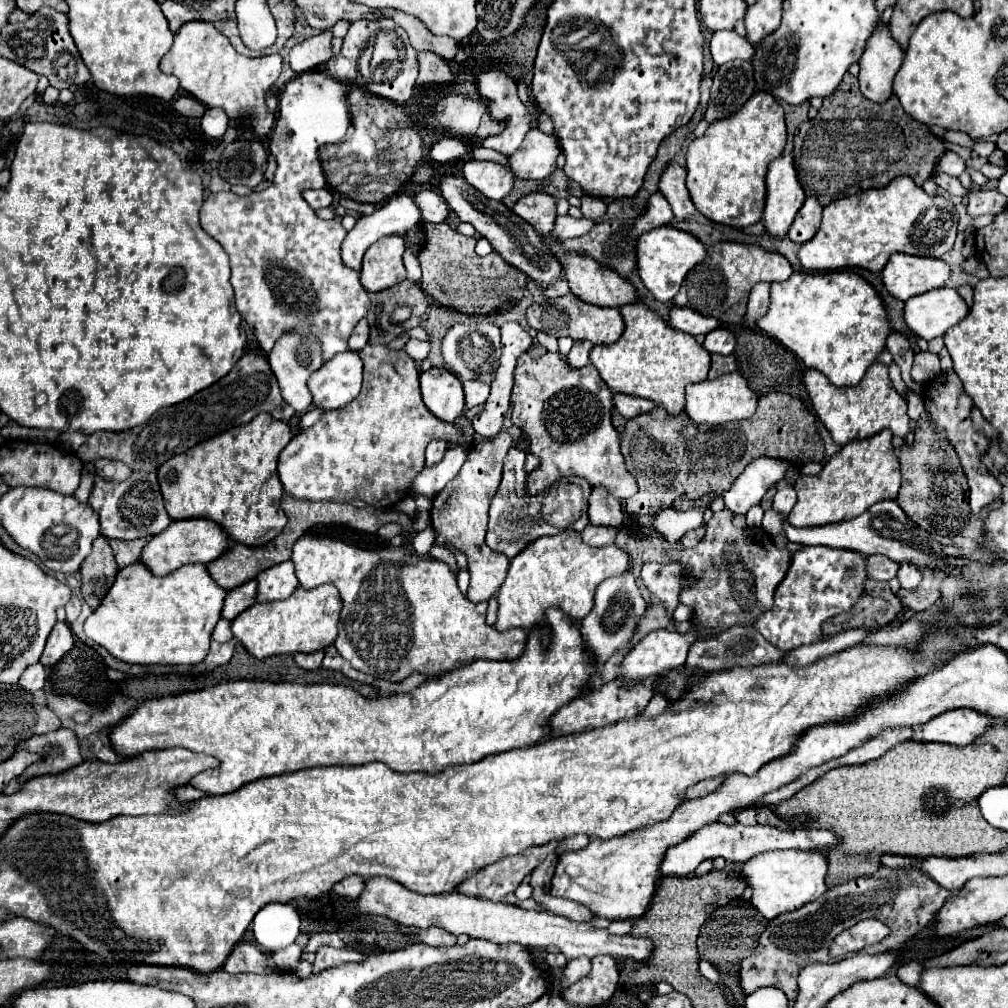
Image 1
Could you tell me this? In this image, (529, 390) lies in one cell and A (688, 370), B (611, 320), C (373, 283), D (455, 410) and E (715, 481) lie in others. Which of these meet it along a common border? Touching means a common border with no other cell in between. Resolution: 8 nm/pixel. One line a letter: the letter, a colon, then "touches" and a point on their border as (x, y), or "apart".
A: touches (600, 376)
B: apart
C: apart
D: apart
E: touches (627, 470)

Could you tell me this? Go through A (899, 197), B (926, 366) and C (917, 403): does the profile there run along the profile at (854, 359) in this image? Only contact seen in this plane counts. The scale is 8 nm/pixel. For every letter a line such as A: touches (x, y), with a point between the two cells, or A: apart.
A: touches (826, 270)
B: apart
C: apart

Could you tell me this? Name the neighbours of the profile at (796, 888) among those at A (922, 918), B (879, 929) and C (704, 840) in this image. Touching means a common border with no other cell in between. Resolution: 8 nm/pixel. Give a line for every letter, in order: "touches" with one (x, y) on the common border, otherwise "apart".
A: touches (799, 907)
B: apart
C: touches (783, 849)

